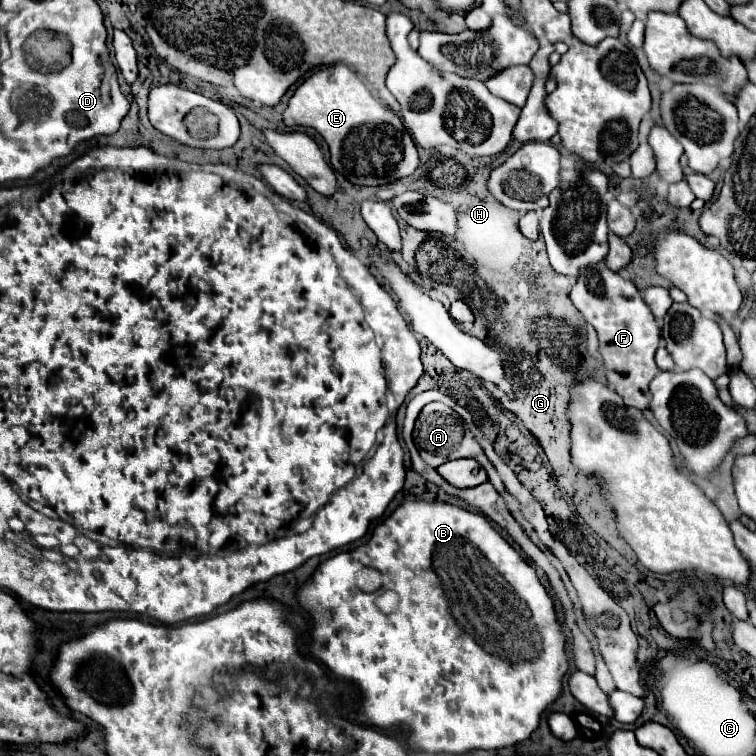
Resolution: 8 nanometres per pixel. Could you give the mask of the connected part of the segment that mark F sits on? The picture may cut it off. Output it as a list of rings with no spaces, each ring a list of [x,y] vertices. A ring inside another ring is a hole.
[[[597,263],[581,271],[571,291],[571,301],[585,321],[597,331],[609,387],[613,387],[629,407],[637,407],[641,411],[647,409],[651,401],[649,383],[659,373],[659,367],[655,365],[655,351],[659,347],[661,329],[639,289],[619,273],[611,271],[605,263]]]

